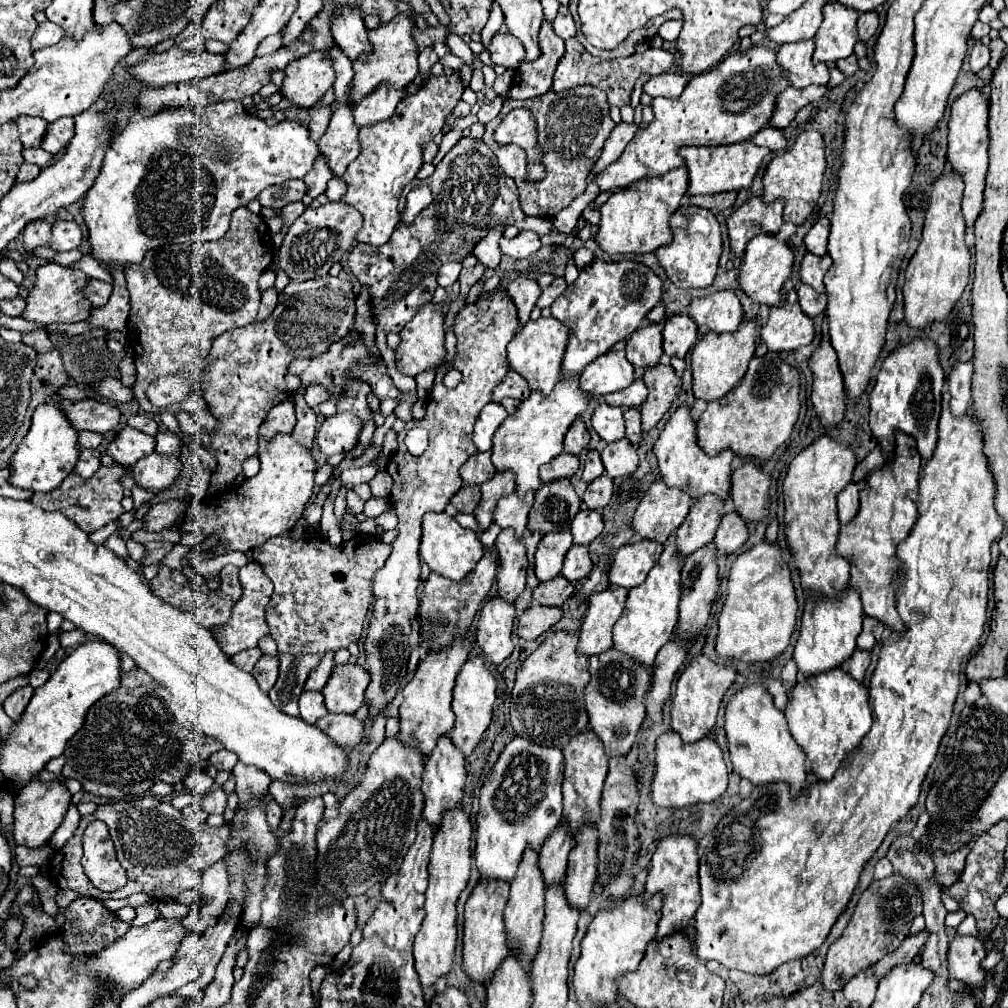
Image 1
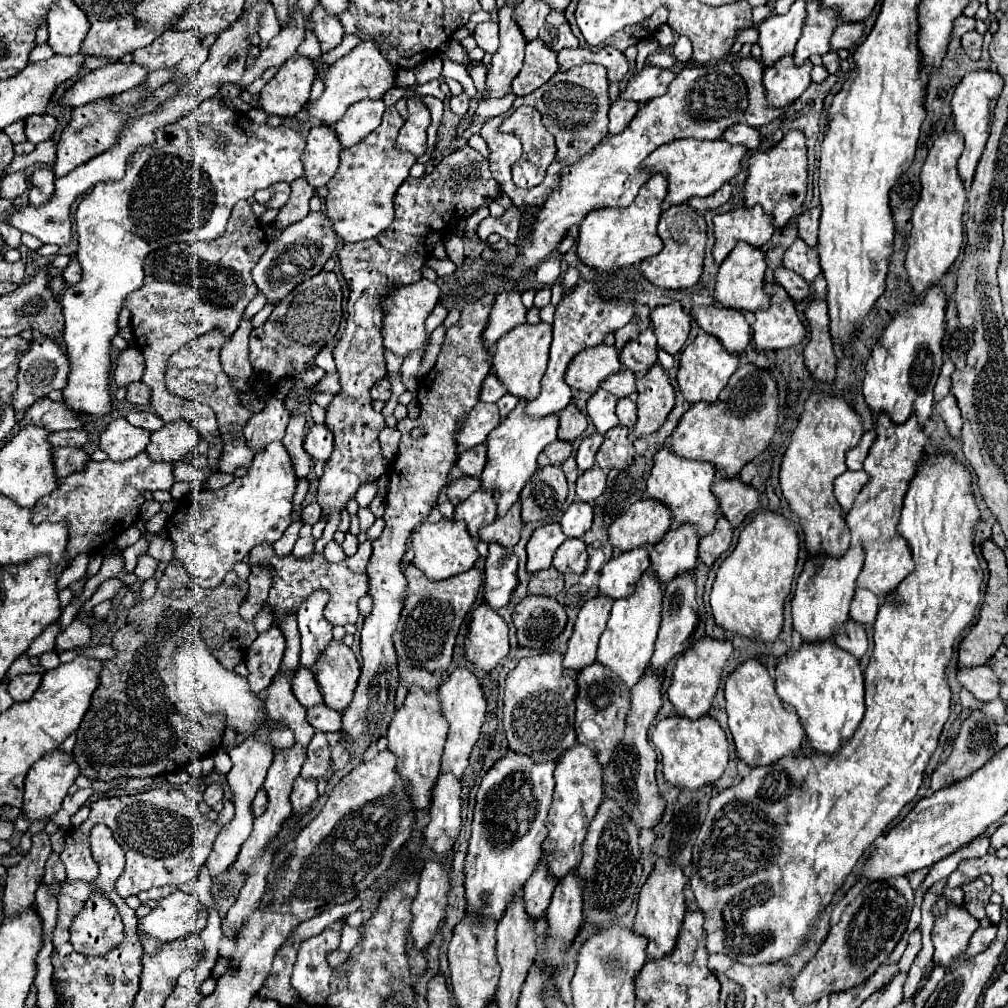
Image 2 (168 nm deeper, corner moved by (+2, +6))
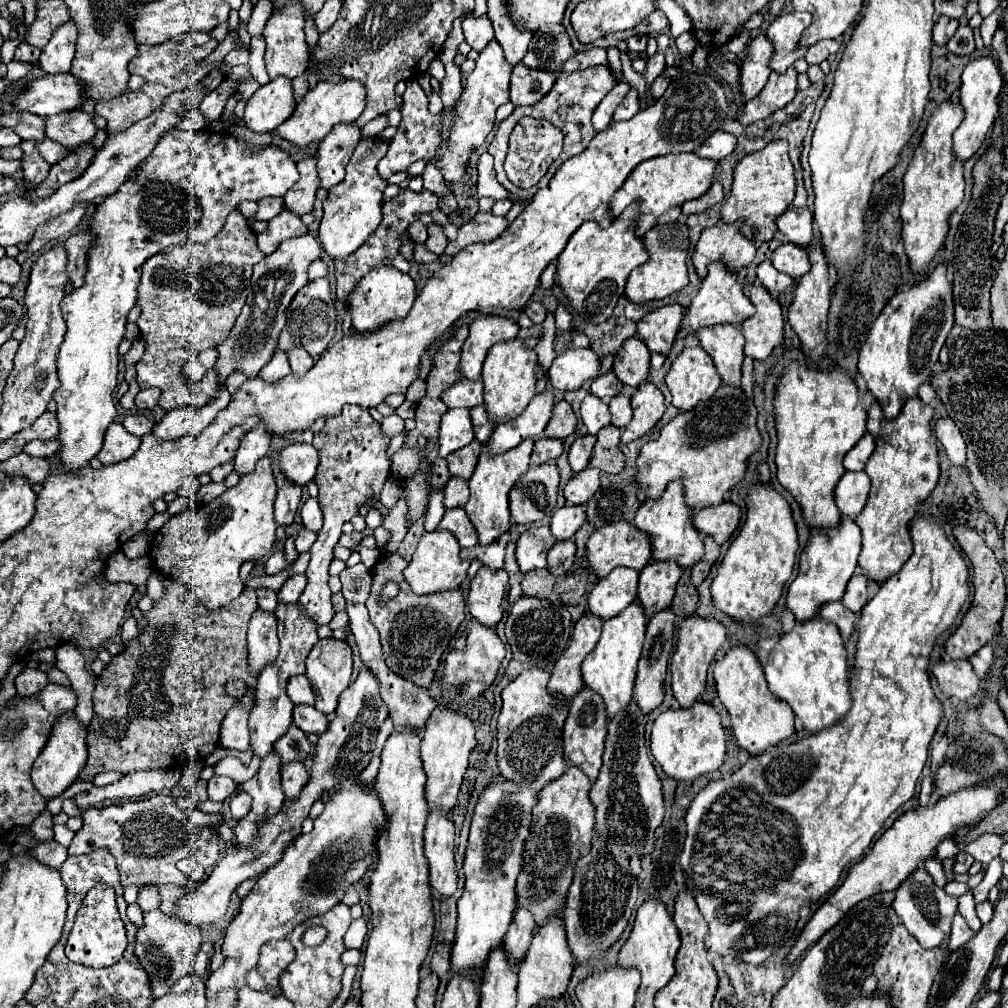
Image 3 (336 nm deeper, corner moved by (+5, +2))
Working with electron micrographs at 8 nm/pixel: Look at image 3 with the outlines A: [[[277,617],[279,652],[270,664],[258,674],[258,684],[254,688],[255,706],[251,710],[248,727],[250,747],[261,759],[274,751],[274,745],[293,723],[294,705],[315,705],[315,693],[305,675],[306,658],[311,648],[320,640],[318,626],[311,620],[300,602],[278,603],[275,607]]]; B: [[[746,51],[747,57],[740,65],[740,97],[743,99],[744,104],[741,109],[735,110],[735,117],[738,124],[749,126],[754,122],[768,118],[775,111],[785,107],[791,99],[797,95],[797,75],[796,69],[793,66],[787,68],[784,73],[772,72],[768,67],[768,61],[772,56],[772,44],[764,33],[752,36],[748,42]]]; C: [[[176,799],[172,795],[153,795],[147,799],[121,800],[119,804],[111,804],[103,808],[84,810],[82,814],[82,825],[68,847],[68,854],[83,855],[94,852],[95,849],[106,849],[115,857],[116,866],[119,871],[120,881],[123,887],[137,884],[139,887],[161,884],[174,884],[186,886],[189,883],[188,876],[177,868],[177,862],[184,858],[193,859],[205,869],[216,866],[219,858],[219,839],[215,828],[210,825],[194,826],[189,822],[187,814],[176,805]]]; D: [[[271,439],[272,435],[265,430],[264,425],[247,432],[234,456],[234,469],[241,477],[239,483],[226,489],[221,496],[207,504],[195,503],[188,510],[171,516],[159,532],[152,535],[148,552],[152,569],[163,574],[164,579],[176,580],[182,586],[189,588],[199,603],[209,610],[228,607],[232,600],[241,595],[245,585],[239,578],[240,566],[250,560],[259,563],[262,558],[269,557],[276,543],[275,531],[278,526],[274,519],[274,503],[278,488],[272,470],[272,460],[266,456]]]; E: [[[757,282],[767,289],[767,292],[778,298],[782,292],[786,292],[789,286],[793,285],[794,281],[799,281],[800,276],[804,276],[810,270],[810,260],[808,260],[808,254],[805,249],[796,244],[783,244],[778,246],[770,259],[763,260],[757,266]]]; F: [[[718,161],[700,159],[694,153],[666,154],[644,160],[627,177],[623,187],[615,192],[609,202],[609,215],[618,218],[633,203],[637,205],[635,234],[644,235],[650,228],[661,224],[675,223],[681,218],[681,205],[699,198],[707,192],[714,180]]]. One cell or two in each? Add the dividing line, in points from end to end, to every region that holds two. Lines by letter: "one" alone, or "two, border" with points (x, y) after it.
A: two, border (304, 675), (300, 673), (293, 676), (285, 686), (285, 693), (294, 704)
B: two, border (771, 71), (762, 89), (753, 98), (744, 103)
C: one
D: two, border (265, 456), (261, 457), (254, 464), (251, 471), (241, 477)
E: two, border (770, 259), (770, 263), (776, 269), (787, 273), (794, 280)
F: one

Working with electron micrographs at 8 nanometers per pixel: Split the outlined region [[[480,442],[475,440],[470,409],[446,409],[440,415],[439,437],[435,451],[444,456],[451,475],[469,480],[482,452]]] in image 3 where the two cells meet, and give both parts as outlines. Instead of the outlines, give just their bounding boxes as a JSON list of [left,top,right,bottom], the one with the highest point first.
[[435,409,475,457],[445,440,483,481]]

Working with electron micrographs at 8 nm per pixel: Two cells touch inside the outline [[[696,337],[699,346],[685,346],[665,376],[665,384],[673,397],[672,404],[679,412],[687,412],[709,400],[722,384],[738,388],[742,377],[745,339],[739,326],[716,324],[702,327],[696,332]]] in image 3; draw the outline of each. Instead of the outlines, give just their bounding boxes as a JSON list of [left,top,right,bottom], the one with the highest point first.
[[696,324,745,388],[665,346,722,412]]

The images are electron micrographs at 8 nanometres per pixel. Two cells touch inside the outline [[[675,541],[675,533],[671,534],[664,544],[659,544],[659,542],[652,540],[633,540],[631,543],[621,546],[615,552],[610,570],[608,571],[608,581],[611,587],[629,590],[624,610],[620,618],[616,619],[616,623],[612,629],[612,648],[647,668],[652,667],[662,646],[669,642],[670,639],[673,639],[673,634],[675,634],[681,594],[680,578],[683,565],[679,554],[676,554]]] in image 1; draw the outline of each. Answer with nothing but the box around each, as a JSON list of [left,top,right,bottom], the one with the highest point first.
[[612,534,683,668],[608,539,663,590]]

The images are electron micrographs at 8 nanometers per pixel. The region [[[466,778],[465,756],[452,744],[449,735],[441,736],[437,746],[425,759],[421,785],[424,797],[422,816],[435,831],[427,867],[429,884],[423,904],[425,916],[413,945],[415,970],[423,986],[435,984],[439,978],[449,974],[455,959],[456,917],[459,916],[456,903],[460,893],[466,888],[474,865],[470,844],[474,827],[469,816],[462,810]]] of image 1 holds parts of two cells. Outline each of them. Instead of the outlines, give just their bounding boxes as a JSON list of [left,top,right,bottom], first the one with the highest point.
[[421,735,467,831],[413,808,474,986]]

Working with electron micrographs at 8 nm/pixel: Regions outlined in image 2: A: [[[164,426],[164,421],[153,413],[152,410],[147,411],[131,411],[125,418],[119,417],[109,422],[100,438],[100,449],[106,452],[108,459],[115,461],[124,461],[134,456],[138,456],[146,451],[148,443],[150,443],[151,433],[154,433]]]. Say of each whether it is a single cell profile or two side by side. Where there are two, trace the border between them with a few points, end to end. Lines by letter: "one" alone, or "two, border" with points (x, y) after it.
A: two, border (125, 419), (138, 427), (150, 433)

